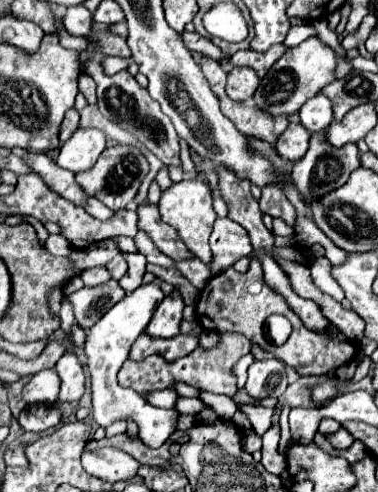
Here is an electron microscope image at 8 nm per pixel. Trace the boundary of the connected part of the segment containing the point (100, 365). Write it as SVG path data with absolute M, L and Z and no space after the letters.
M147 283L137 287L133 293L127 293L117 305L113 305L89 331L85 337L85 357L87 369L91 375L91 389L93 389L93 421L99 427L109 427L115 421L133 421L139 427L139 439L149 447L161 447L171 433L177 431L179 411L175 409L159 409L149 405L137 391L125 389L117 383L117 371L123 361L129 357L129 351L137 337L149 325L153 311L165 299L165 293L157 283Z

